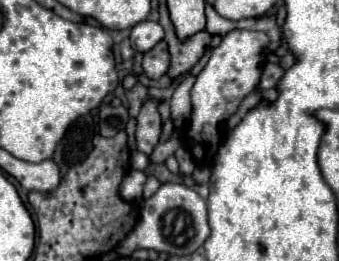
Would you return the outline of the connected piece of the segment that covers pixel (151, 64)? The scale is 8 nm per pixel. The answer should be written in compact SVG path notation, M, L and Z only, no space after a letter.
M160 41L154 49L150 49L148 53L144 53L144 73L150 79L160 79L168 67L170 67L170 53L168 53L168 45L164 41Z

